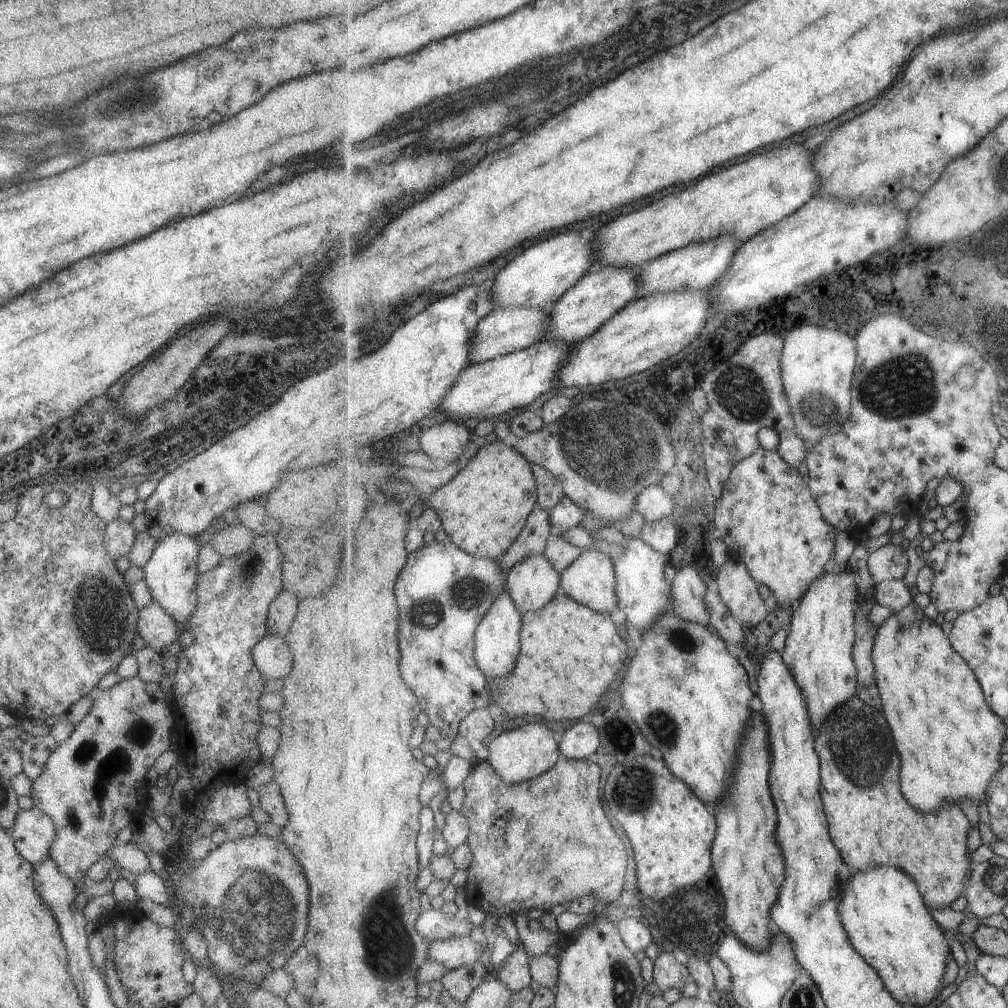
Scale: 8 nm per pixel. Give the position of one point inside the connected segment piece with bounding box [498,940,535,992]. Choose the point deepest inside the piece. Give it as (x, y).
(516, 973)

